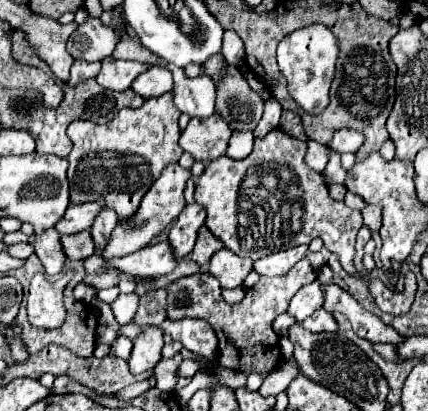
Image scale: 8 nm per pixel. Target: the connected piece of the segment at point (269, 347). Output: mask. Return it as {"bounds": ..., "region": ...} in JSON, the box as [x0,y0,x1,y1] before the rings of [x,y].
{"bounds":[167,258,317,374],"region":[[[307,258],[299,260],[287,274],[281,278],[265,278],[247,290],[245,298],[239,304],[227,304],[223,300],[221,286],[211,274],[199,274],[191,278],[181,278],[169,284],[169,298],[167,298],[167,316],[169,318],[205,318],[219,336],[219,362],[225,368],[239,370],[243,374],[261,372],[269,374],[277,366],[277,334],[273,332],[273,318],[287,310],[289,300],[303,288],[303,284],[311,284],[317,274]]]}

